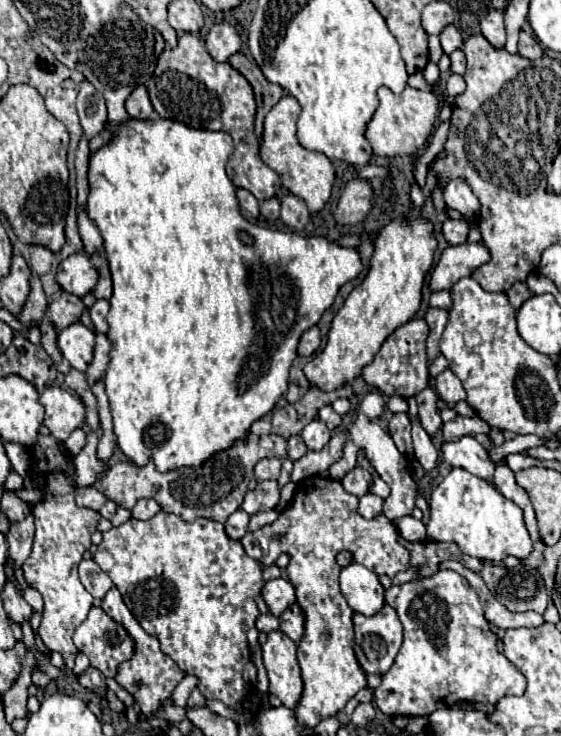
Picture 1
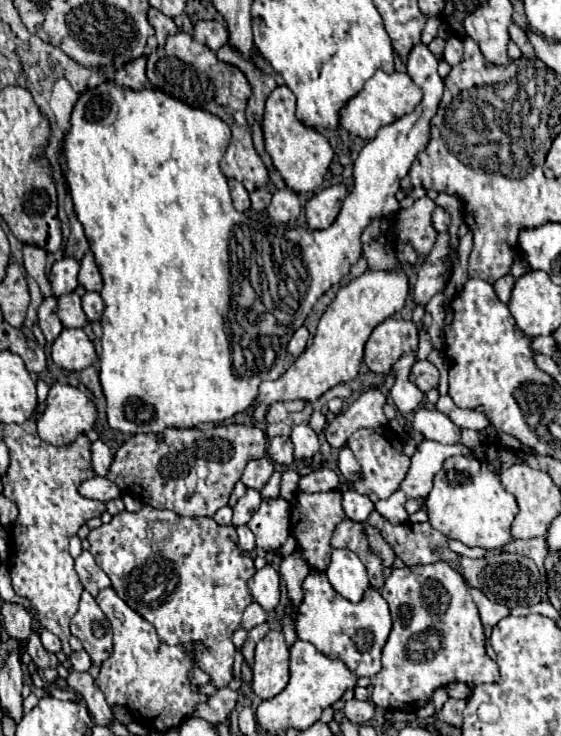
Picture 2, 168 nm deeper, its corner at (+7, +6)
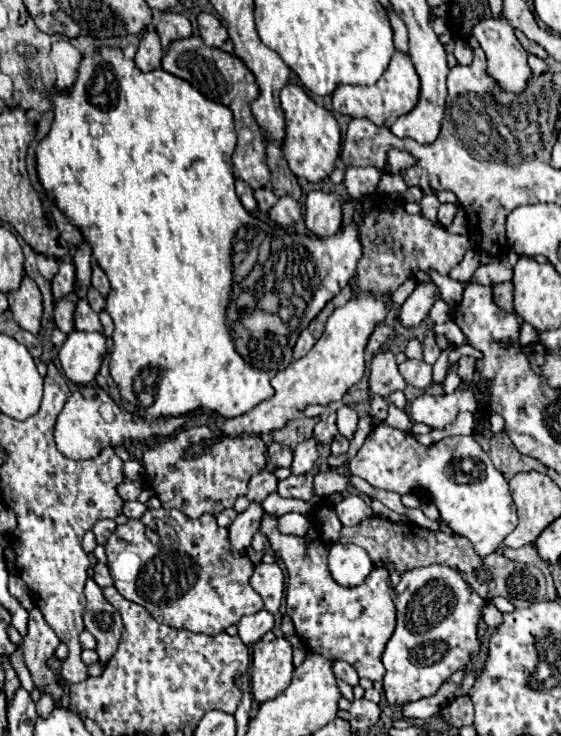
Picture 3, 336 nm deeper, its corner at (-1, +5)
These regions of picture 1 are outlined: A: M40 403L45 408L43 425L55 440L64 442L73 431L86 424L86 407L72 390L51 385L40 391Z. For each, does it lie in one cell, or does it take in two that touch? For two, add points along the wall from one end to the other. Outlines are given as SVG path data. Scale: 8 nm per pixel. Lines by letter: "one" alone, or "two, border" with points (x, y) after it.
A: one

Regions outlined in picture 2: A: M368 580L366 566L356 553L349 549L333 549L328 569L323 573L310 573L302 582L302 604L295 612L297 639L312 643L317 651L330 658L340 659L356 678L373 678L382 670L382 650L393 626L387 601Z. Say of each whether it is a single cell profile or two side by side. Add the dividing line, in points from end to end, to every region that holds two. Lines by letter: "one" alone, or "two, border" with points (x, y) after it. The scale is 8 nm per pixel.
A: two, border (325, 571), (331, 586), (352, 602), (358, 602), (363, 593), (370, 587)

